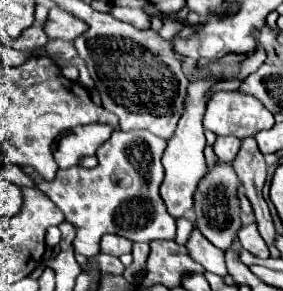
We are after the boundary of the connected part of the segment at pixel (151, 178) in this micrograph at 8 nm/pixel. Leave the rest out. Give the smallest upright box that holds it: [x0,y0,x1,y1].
[22,131,176,257]

